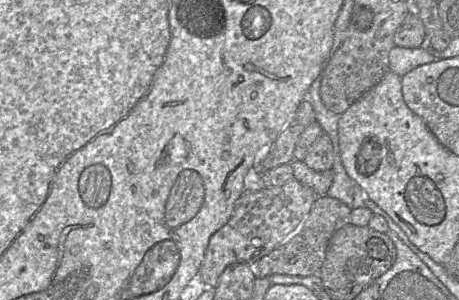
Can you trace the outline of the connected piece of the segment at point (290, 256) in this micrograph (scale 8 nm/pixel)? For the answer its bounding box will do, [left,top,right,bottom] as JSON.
[253,196,352,277]

